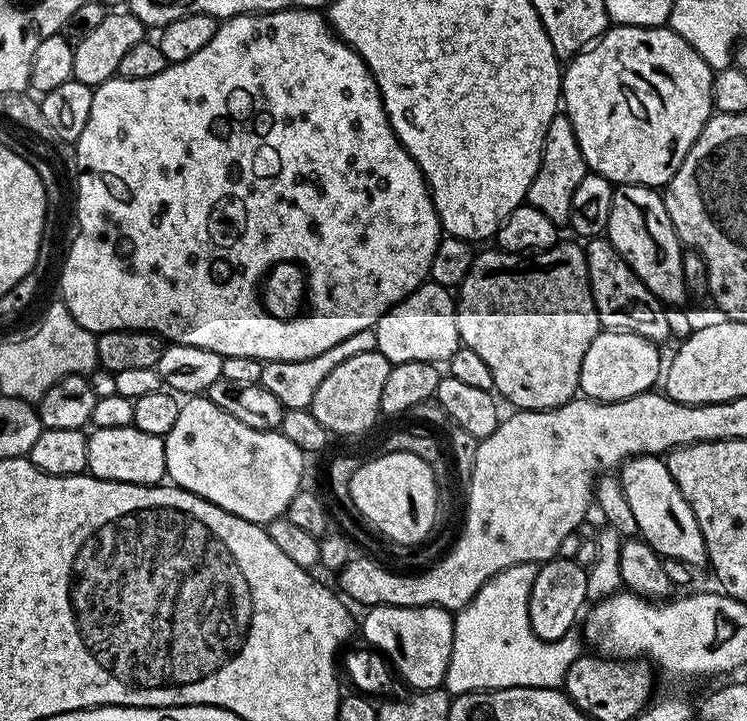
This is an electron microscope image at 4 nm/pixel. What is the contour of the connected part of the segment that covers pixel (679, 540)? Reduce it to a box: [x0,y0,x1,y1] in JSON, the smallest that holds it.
[618,456,708,570]

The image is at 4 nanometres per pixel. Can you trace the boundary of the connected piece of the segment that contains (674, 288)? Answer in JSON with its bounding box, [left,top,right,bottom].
[606,184,689,306]

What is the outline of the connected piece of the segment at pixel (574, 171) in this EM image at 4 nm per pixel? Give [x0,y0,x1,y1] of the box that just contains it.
[527,114,590,226]

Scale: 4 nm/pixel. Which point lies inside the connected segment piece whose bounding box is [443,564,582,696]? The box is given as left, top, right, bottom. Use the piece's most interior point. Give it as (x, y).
(494, 646)

